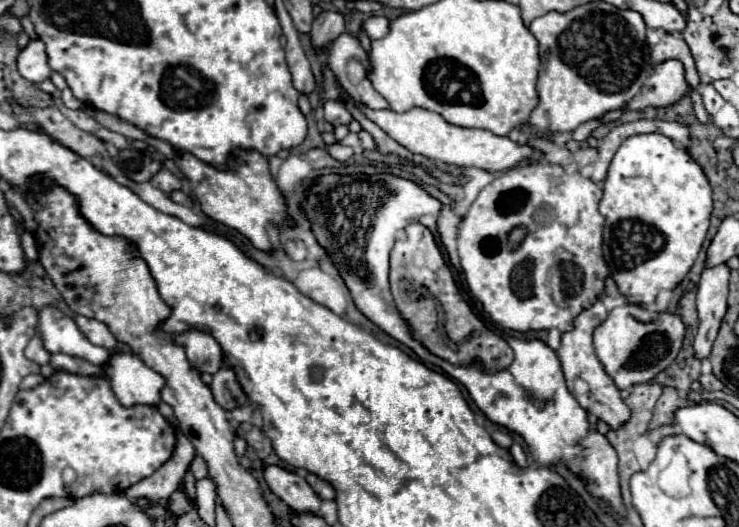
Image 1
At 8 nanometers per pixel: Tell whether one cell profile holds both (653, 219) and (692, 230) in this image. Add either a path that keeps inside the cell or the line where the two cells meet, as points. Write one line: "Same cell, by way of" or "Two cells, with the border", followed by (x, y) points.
Same cell, by way of (686, 224)

